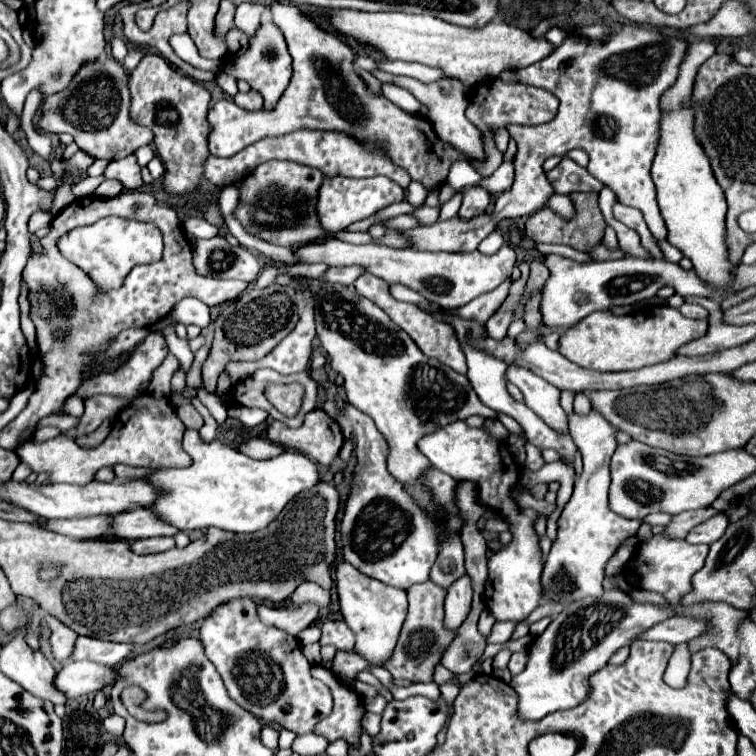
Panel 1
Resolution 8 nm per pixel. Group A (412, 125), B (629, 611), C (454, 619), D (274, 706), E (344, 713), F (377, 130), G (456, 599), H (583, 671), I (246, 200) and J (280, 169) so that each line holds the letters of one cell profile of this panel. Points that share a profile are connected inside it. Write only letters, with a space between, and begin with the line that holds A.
A F
B H
C G
D
E
I J

